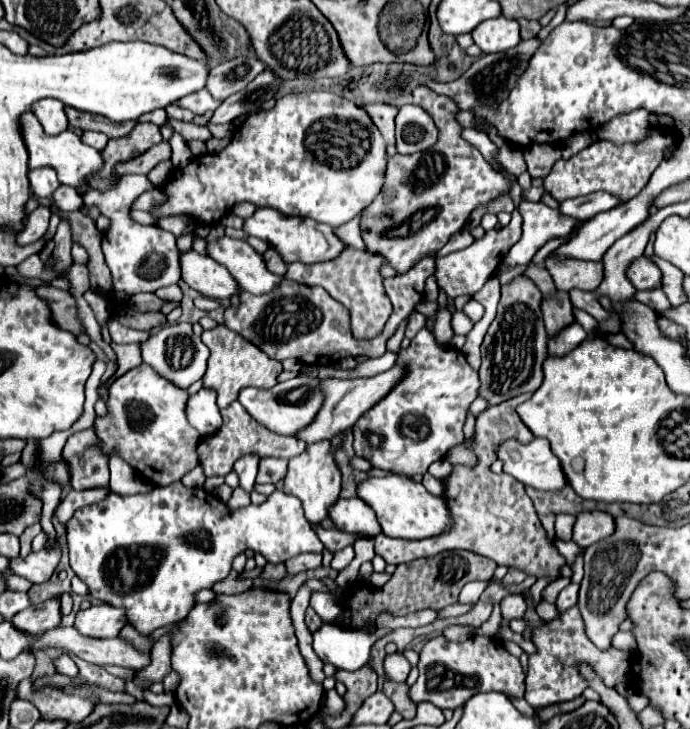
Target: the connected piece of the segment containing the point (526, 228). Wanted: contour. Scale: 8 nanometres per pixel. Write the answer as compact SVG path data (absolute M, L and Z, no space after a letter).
M521 202L519 214L523 216L523 236L521 240L511 248L503 264L499 266L497 274L503 274L505 270L521 264L529 264L533 254L551 238L557 236L569 236L575 226L579 224L573 216L563 216L559 210L549 208L543 202Z

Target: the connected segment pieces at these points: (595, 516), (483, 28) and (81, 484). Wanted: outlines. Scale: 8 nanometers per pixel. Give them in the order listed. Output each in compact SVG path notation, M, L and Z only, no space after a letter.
M579 512L573 526L573 542L579 548L587 548L597 540L607 538L615 528L613 516L607 512Z
M505 16L481 22L473 30L473 40L485 54L515 48L521 42L519 24L517 24L517 20L511 20Z
M83 430L71 436L65 444L63 458L71 468L71 488L109 488L109 466L103 452L97 448L95 430Z

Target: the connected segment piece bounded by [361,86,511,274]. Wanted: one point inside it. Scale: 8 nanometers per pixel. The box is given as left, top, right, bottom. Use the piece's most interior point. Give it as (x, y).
(427, 197)

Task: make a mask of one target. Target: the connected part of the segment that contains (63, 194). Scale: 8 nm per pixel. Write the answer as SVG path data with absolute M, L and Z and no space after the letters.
M59 186L53 194L53 202L57 204L57 208L61 212L73 212L73 210L79 210L83 200L81 196L75 192L73 186Z

